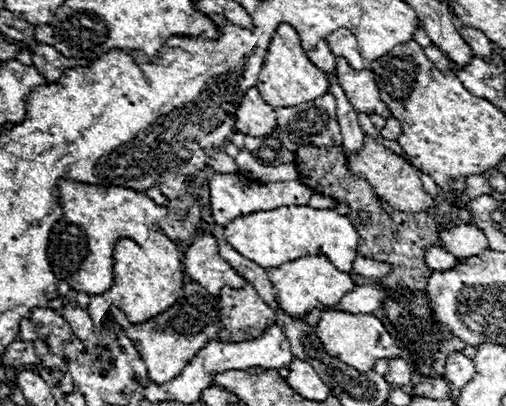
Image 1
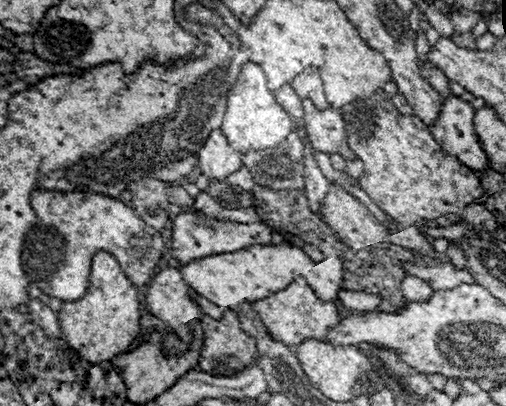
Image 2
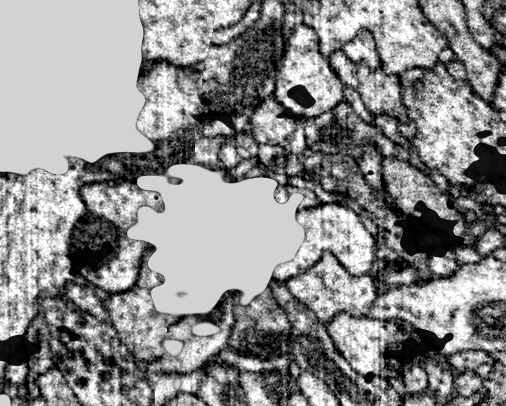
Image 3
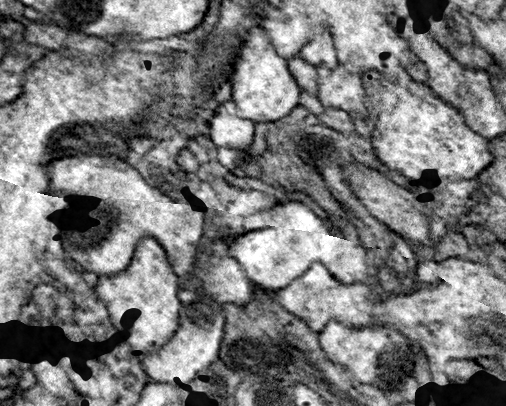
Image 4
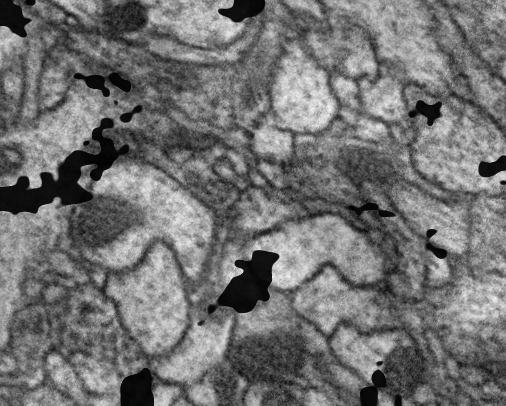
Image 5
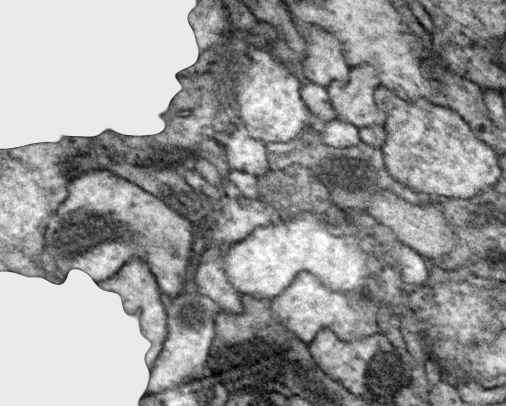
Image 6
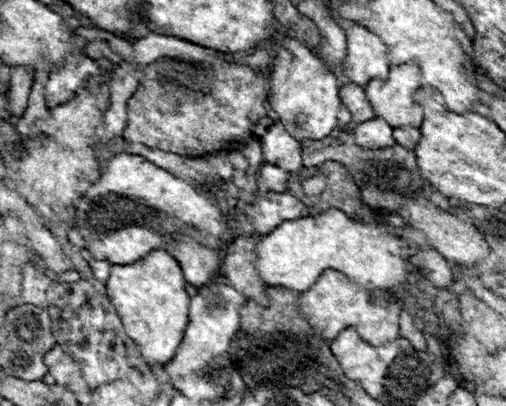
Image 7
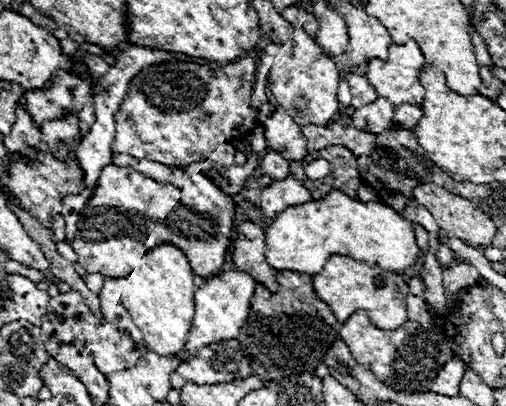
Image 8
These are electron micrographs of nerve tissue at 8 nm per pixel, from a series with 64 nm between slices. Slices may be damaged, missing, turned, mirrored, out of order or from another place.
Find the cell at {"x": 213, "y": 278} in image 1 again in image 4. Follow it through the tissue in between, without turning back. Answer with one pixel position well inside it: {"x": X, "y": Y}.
{"x": 225, "y": 278}

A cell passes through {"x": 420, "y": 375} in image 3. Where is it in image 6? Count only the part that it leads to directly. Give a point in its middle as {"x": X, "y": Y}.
{"x": 408, "y": 398}

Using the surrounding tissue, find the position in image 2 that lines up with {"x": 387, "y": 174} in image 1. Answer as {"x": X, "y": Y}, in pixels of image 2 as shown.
{"x": 348, "y": 218}

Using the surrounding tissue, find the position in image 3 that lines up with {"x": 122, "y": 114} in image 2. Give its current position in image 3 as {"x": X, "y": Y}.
{"x": 170, "y": 107}

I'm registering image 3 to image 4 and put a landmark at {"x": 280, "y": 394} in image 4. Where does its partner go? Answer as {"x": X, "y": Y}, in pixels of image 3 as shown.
{"x": 290, "y": 383}

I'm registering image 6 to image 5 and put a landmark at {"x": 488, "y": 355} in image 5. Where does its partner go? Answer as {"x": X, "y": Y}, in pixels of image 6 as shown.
{"x": 467, "y": 357}

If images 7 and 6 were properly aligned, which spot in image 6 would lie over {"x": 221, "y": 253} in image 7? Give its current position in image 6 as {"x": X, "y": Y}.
{"x": 195, "y": 262}

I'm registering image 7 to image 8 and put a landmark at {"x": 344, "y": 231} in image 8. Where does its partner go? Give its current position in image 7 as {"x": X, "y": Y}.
{"x": 339, "y": 247}

